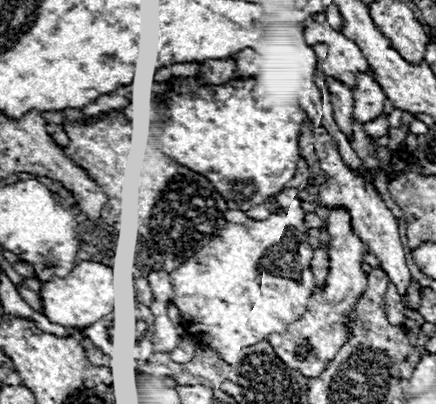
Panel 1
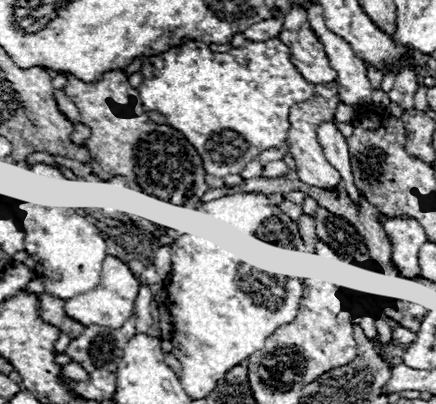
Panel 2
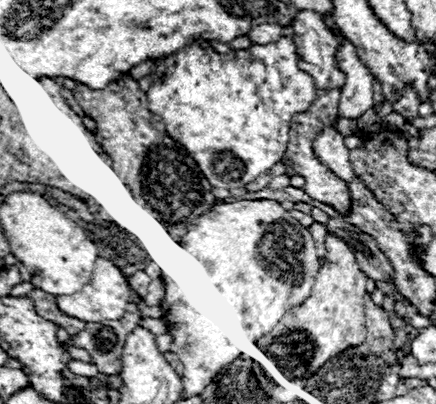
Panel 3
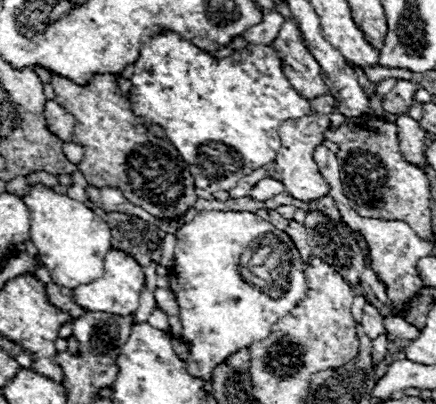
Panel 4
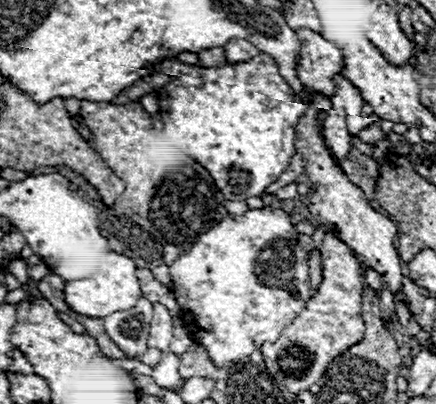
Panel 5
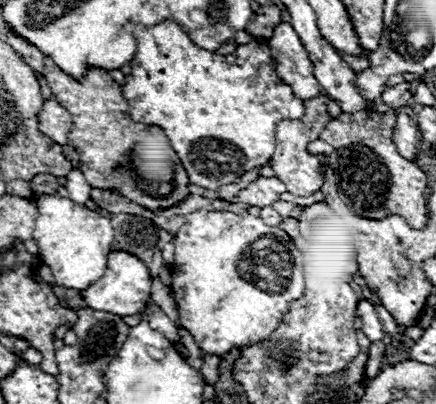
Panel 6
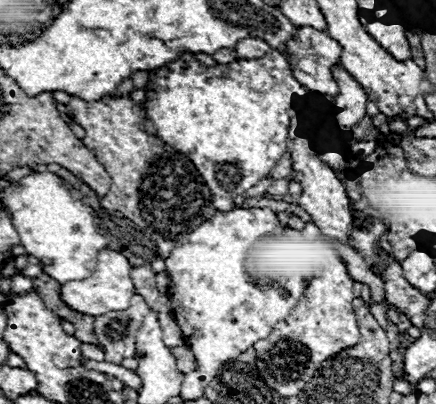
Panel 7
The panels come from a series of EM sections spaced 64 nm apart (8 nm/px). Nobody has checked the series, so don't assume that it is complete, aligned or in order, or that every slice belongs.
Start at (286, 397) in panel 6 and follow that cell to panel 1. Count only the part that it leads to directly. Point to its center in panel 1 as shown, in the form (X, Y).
(311, 343)

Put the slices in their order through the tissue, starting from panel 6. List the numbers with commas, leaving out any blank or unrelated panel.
6, 4, 2, 3, 7, 5, 1

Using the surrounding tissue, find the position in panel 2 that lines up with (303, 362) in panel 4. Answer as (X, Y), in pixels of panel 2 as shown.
(300, 371)

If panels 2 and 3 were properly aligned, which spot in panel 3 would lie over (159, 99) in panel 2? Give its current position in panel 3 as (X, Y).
(162, 103)

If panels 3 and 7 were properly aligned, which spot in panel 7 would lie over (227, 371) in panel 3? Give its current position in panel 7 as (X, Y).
(230, 368)

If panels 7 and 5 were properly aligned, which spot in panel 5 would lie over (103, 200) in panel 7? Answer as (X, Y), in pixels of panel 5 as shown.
(111, 201)

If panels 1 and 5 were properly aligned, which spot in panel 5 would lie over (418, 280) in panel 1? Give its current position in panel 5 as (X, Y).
(415, 290)

